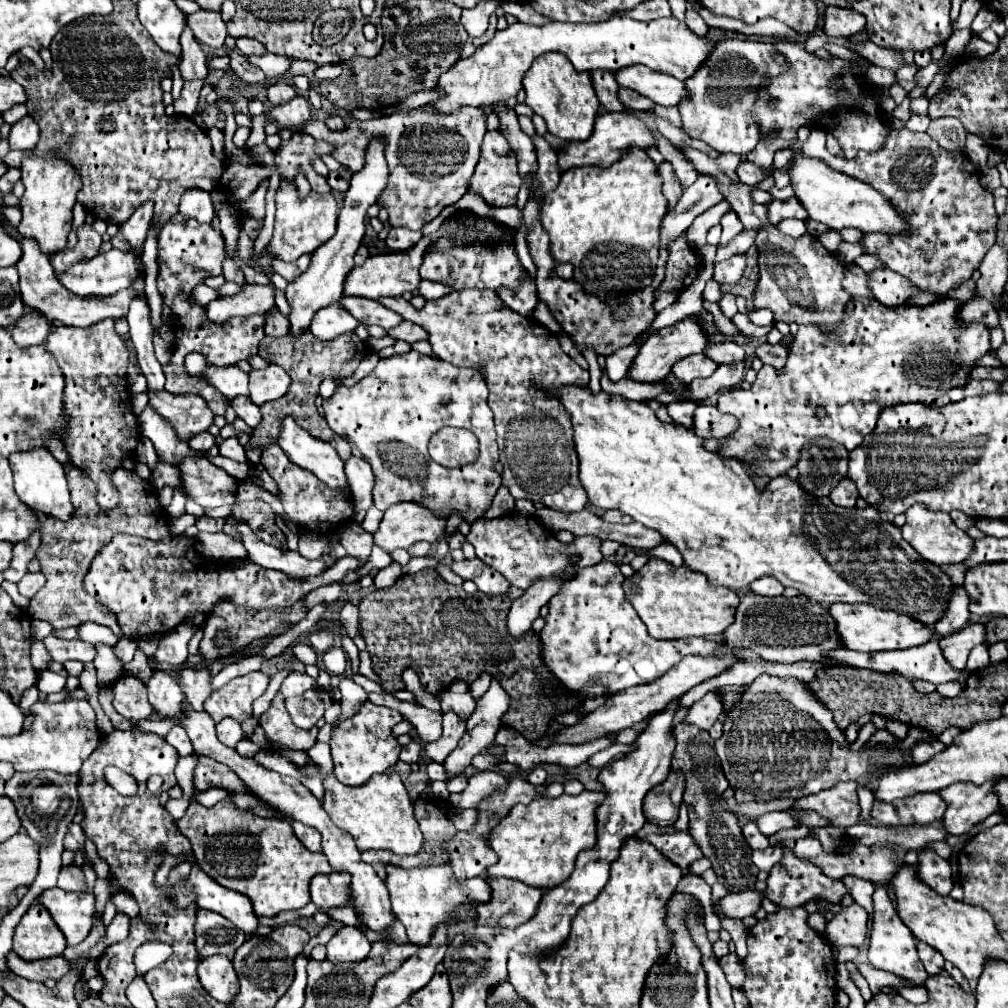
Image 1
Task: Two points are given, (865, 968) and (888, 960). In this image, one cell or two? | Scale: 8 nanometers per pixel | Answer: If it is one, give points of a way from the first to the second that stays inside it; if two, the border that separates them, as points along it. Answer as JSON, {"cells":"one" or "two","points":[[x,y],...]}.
{"cells":"two","points":[[870,963],[878,969],[883,969],[888,973],[896,975],[896,977],[902,978],[906,984]]}

